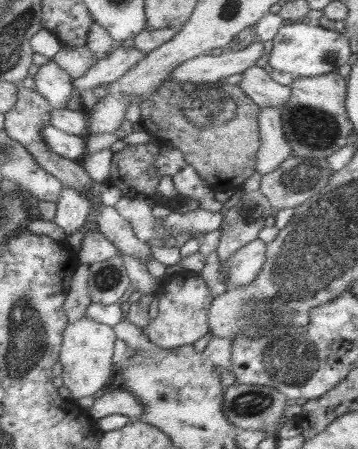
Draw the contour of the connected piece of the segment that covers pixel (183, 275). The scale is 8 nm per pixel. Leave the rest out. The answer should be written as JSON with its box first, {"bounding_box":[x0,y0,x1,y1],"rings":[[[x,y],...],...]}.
{"bounding_box":[143,270,214,349],"rings":[[[180,270],[159,279],[157,289],[158,316],[150,320],[143,332],[150,342],[163,349],[174,349],[184,344],[193,344],[199,338],[210,333],[208,326],[208,310],[210,309],[214,293],[206,285],[201,274],[190,270]]]}

